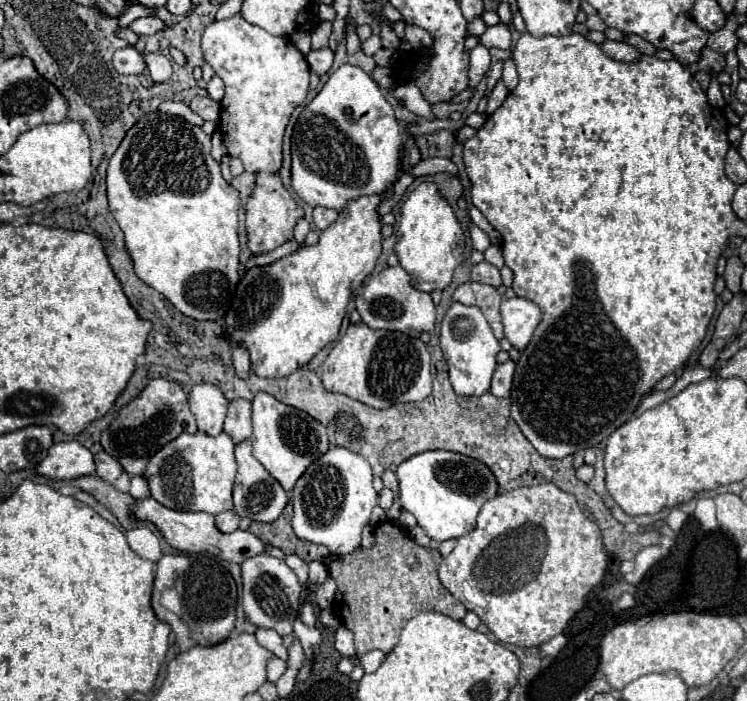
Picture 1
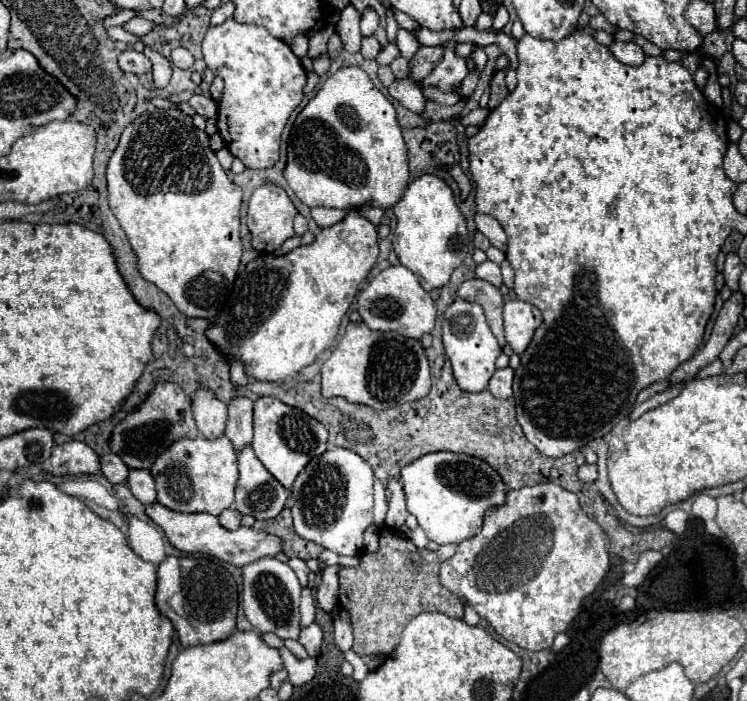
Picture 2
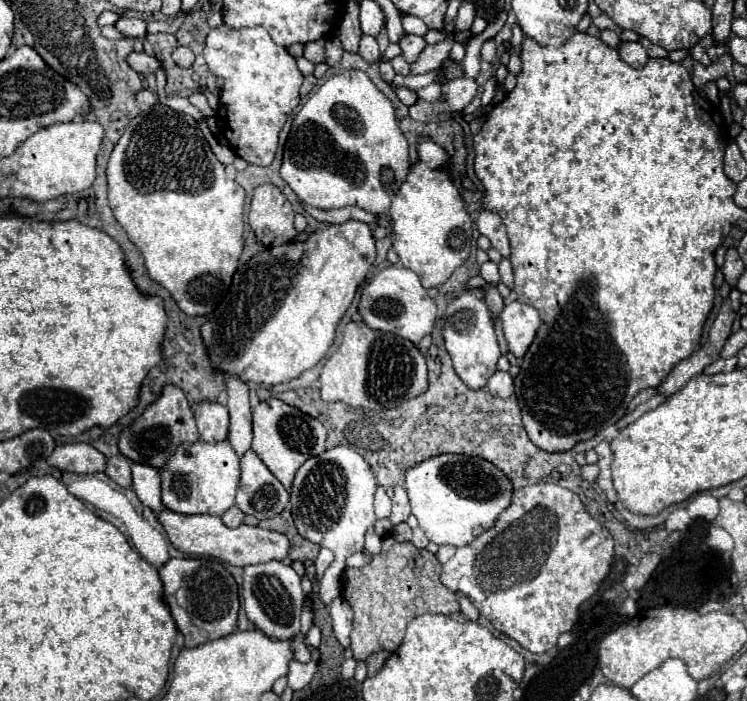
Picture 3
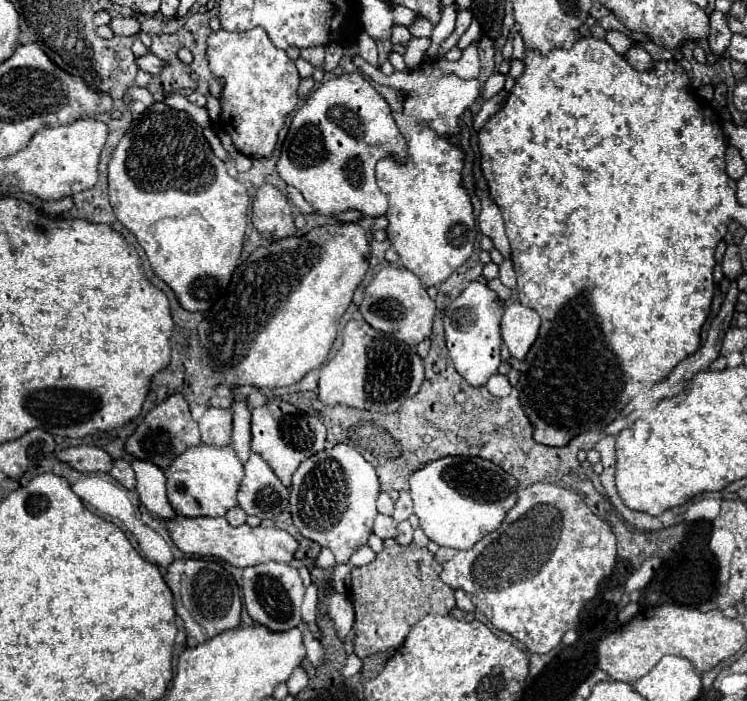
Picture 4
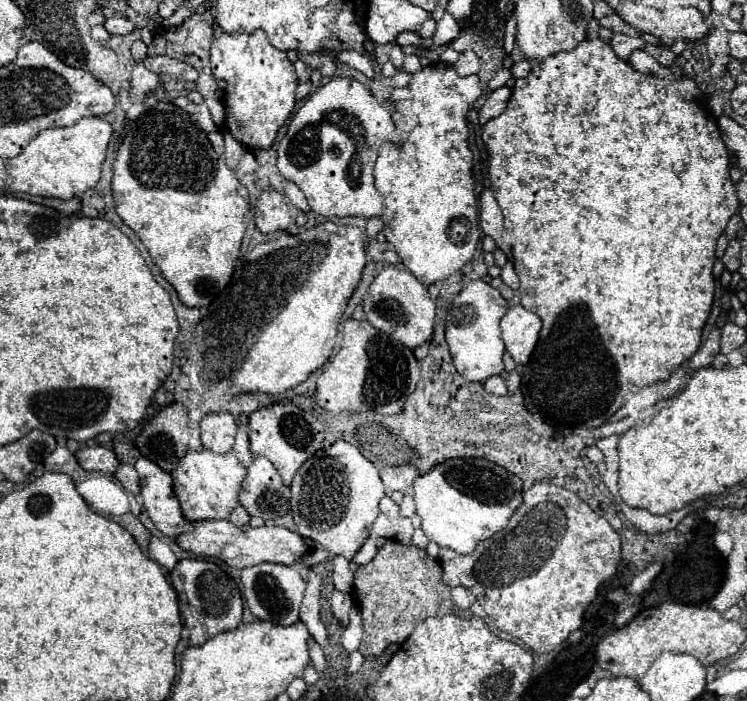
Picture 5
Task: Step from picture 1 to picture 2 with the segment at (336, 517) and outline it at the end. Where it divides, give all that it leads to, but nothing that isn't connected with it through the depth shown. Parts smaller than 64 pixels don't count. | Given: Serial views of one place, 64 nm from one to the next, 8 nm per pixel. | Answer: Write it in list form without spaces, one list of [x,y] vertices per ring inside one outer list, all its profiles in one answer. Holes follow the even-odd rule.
[[[334,448],[326,450],[320,458],[314,458],[296,478],[292,486],[292,518],[294,518],[294,530],[300,538],[316,542],[336,554],[344,556],[356,556],[362,552],[362,534],[372,524],[372,490],[374,474],[370,464],[360,458],[356,452],[346,448]]]

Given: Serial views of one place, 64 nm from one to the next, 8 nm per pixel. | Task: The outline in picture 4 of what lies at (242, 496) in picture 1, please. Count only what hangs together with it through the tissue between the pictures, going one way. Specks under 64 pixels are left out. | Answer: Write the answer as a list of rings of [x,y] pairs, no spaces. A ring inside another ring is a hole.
[[[250,452],[250,458],[244,462],[238,506],[246,514],[258,516],[262,520],[272,518],[276,512],[282,512],[288,506],[288,488],[282,486],[278,476],[256,452]]]

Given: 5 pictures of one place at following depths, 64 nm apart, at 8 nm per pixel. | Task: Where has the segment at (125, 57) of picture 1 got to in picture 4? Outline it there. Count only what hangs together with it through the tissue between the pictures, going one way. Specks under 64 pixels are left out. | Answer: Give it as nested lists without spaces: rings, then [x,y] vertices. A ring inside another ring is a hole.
[[[150,52],[144,54],[144,56],[140,56],[140,58],[136,58],[136,64],[138,64],[140,70],[144,70],[148,74],[160,74],[162,68],[164,68],[164,62],[158,56],[150,54]]]

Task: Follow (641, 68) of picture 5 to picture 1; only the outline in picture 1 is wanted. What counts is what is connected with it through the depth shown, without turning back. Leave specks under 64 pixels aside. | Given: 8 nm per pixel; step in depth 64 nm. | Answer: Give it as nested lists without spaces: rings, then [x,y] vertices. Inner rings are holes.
[[[604,40],[604,44],[600,44],[602,52],[614,60],[620,60],[620,62],[632,62],[636,60],[640,54],[636,48],[628,46],[626,42],[614,42],[614,40]]]

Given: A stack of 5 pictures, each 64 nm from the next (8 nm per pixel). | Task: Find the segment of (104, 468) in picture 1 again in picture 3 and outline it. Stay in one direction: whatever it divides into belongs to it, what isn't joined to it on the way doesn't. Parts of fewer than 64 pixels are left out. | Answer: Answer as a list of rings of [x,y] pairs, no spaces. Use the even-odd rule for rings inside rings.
[[[110,456],[106,458],[106,470],[104,474],[114,480],[118,486],[130,488],[132,476],[130,476],[130,462],[124,456]]]

